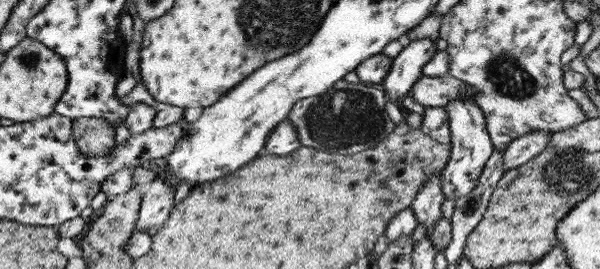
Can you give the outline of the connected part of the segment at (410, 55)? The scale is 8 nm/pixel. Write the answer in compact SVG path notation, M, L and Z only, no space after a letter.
M424 37L411 40L399 54L393 58L392 68L384 78L382 86L389 96L389 102L398 106L411 94L412 87L423 75L422 68L436 54L437 38Z

